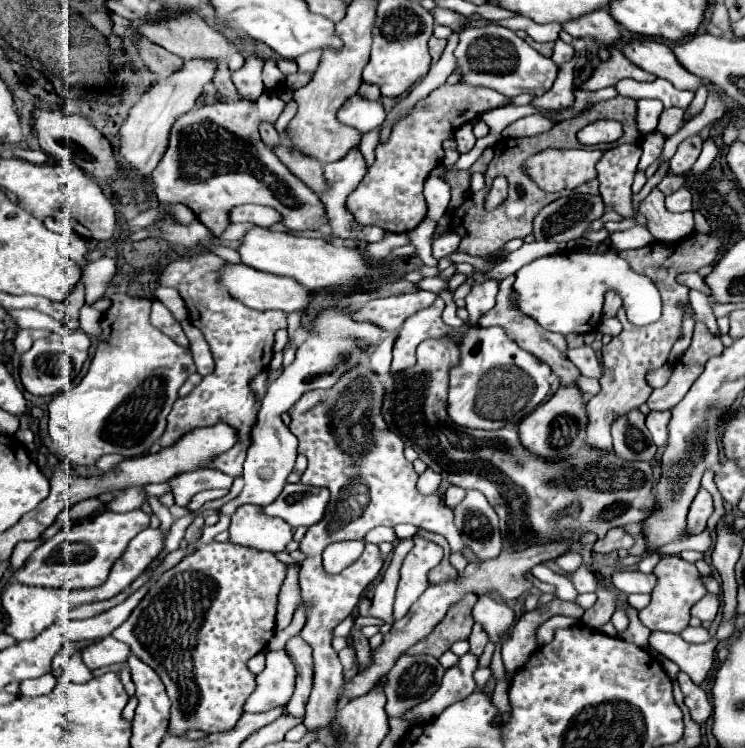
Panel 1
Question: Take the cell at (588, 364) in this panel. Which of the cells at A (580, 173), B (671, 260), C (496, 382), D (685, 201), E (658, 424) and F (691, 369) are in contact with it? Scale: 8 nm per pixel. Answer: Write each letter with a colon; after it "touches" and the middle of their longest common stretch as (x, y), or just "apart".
A: apart
B: touches (602, 369)
C: apart
D: apart
E: apart
F: apart

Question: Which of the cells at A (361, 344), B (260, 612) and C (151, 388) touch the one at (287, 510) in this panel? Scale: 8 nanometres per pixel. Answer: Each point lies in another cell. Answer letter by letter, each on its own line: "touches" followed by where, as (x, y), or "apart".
A: touches (276, 497)
B: apart
C: apart

